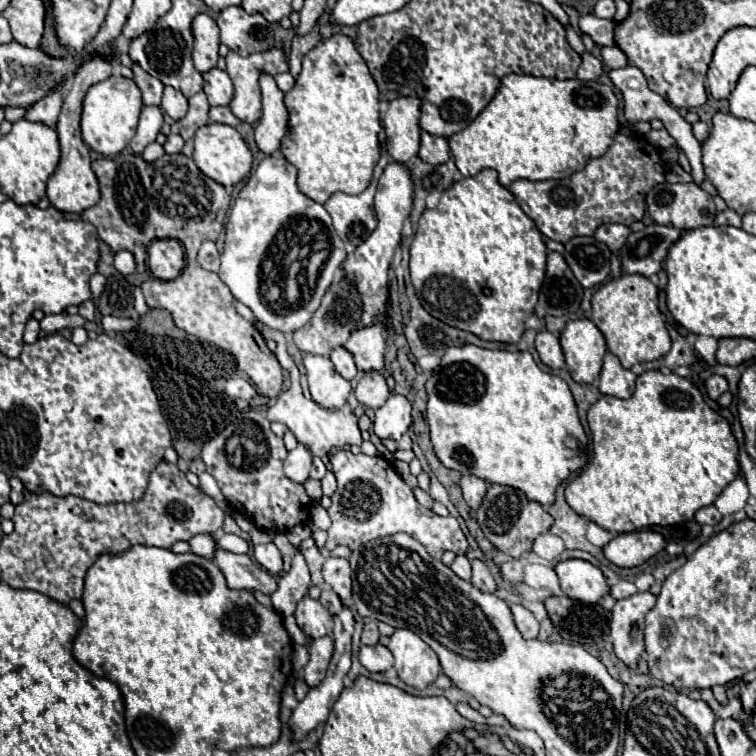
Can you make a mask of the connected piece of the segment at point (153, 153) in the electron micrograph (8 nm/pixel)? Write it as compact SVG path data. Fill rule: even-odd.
M151 143L143 153L141 153L141 157L147 161L147 163L153 163L153 161L157 161L159 157L163 157L165 155L165 151L163 151L163 147L159 145L159 143Z

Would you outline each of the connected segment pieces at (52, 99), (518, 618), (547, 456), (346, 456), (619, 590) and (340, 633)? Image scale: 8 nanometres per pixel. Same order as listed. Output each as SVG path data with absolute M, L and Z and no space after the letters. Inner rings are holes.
M61 87L55 89L55 93L47 95L47 99L41 99L39 103L31 105L25 113L25 119L31 123L45 123L49 127L55 127L59 111L61 111Z
M515 603L509 609L513 613L513 619L515 619L515 625L517 625L521 637L523 639L535 639L537 637L537 619L535 619L535 615L527 607L515 605Z
M465 345L465 347L449 347L441 359L441 367L431 375L431 379L427 381L427 393L429 393L429 401L427 401L427 421L429 421L429 429L431 429L431 443L433 449L439 457L439 461L449 467L455 469L459 473L471 473L475 477L481 477L489 483L497 483L497 485L509 485L515 487L519 491L523 491L527 495L527 499L537 501L545 507L555 503L555 491L557 487L575 471L583 469L589 465L589 455L587 455L587 447L589 447L589 437L579 421L579 413L577 413L577 403L567 387L567 383L553 375L547 373L543 369L539 369L539 365L533 361L529 351L491 351L491 349L481 349L475 345Z
M343 449L331 457L331 471L337 477L337 491L333 493L333 505L329 507L329 517L333 521L325 543L329 551L337 545L357 549L359 545L365 545L379 537L407 533L417 539L435 559L439 559L445 551L453 551L455 555L467 553L469 545L459 527L459 521L453 515L441 517L431 509L419 505L413 491L383 457L367 457L363 453L353 455L351 451Z
M619 581L617 585L611 587L609 595L615 597L615 599L627 599L627 597L631 597L635 593L639 593L639 589L635 587L635 583L631 583L631 581Z
M343 605L341 613L335 615L335 629L333 629L333 641L335 641L335 653L333 653L333 659L331 659L331 665L327 669L327 677L323 679L323 683L315 689L311 689L307 693L307 697L299 703L299 707L293 711L291 715L291 721L289 725L293 727L293 735L295 739L303 739L309 731L315 729L317 723L325 721L335 705L335 701L339 699L341 691L343 691L343 677L349 673L349 667L351 667L351 635L353 635L353 625L355 625L355 619L353 619L353 611Z

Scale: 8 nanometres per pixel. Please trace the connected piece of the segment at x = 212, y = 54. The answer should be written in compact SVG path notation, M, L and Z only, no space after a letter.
M197 15L193 21L193 61L199 73L207 73L217 67L217 49L219 49L219 27L211 15Z

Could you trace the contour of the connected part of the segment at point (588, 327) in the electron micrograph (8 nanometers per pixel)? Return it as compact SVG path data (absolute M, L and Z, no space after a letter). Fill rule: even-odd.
M577 319L565 325L559 339L573 381L581 385L595 385L607 353L601 331L589 319Z

